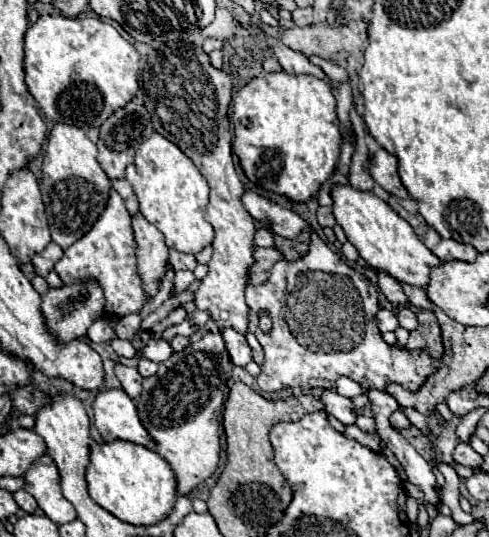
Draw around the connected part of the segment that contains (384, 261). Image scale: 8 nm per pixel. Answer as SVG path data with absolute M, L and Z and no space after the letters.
M339 184L331 190L333 216L337 224L345 230L347 240L357 248L359 256L373 268L389 272L393 278L407 282L411 286L425 288L429 282L431 266L441 264L441 260L419 240L413 228L375 192L363 192L351 184Z

